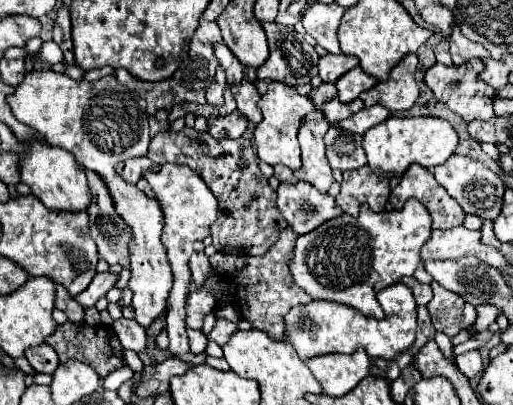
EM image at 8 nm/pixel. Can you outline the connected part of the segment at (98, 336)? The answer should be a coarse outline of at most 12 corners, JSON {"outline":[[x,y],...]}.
{"outline":[[58,325],[48,337],[60,361],[80,359],[106,377],[124,365],[106,325]]}

